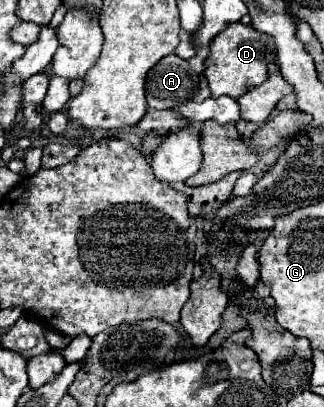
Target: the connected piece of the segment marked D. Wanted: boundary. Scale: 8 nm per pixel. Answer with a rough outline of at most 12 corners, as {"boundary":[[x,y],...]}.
{"boundary":[[241,21],[213,37],[211,97],[233,99],[267,79],[269,35]]}

